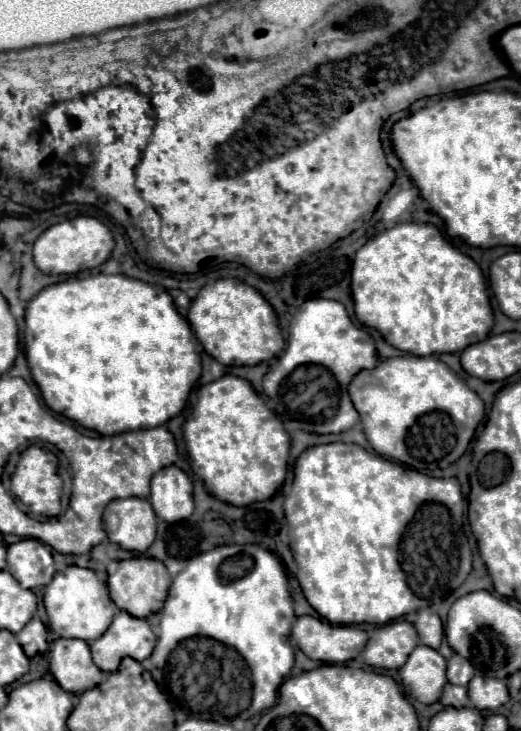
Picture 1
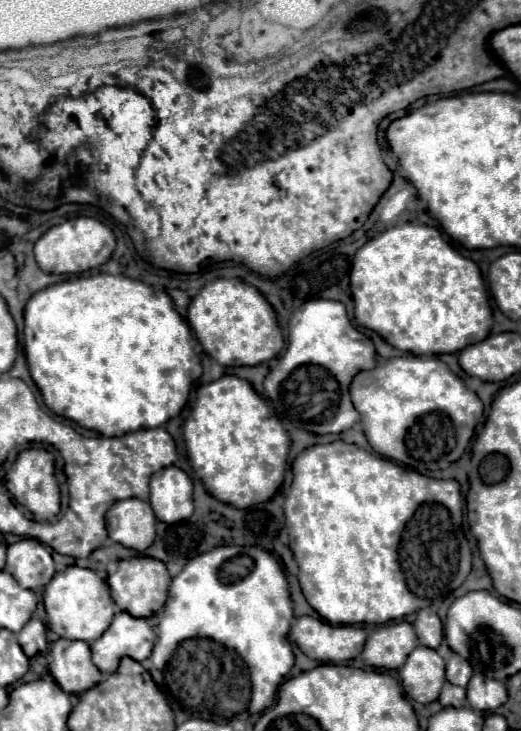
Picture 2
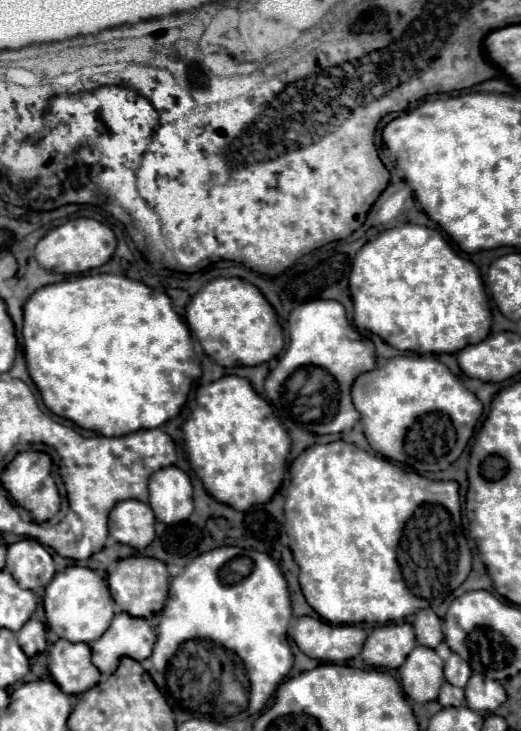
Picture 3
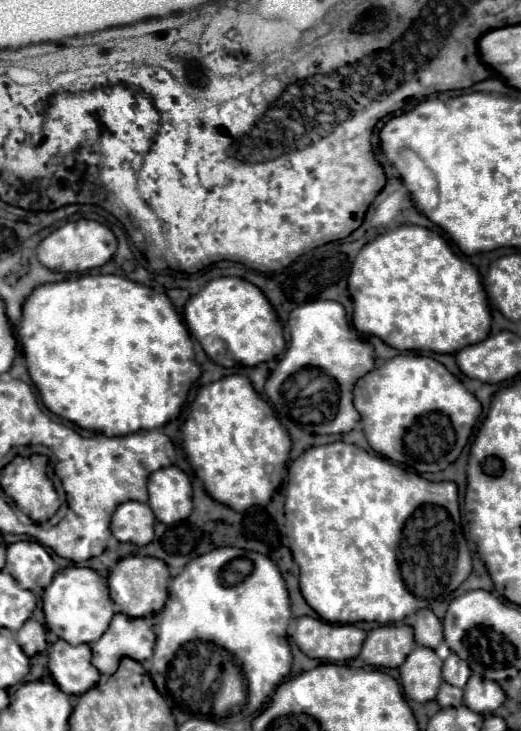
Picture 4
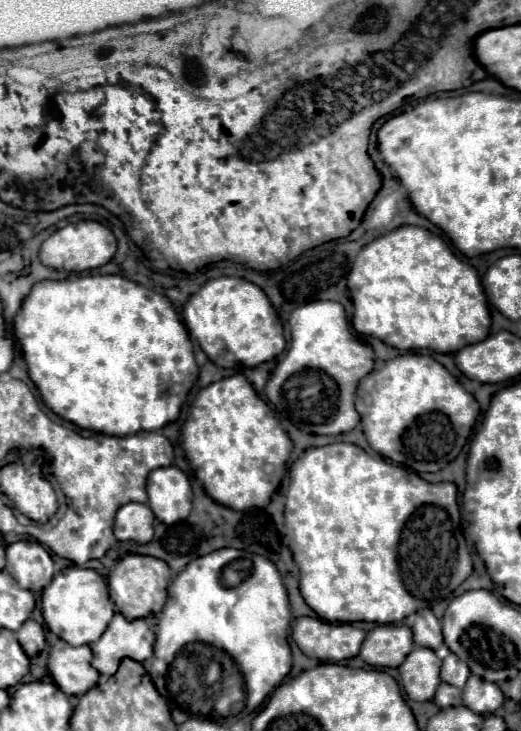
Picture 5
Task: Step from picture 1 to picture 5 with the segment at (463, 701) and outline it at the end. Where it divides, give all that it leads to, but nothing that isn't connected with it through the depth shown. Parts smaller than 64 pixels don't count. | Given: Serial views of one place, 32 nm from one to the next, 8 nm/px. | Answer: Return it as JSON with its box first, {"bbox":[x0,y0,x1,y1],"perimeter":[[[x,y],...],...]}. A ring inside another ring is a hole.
{"bbox":[434,684,462,708],"perimeter":[[[440,684],[436,696],[434,696],[434,702],[436,706],[440,708],[448,708],[448,706],[460,706],[462,704],[462,690],[456,688],[456,686],[450,686],[450,684]]]}

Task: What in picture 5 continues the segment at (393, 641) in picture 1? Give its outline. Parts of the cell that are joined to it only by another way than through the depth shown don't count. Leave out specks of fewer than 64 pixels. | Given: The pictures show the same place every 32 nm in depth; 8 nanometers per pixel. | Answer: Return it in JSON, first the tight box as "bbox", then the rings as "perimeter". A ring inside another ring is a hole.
{"bbox":[360,625,412,668],"perimeter":[[[378,625],[368,632],[360,658],[376,668],[398,668],[412,652],[412,630],[405,625]]]}

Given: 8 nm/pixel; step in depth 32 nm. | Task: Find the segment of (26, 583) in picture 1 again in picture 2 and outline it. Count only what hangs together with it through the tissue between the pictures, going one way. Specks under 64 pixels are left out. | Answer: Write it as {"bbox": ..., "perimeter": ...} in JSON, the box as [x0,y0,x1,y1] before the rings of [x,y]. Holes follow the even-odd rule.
{"bbox":[6,538,54,588],"perimeter":[[[34,538],[20,540],[8,546],[6,570],[16,578],[22,588],[44,588],[54,576],[54,560],[42,554],[42,544]]]}

